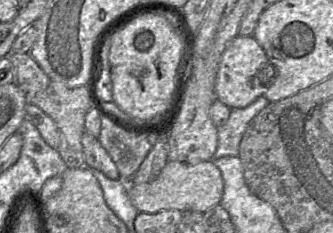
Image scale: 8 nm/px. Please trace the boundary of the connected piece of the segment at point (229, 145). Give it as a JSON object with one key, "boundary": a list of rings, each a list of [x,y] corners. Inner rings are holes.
{"boundary":[[[260,96],[244,108],[231,108],[226,124],[217,128],[218,145],[213,157],[237,156],[249,122],[269,103],[265,96]]]}

